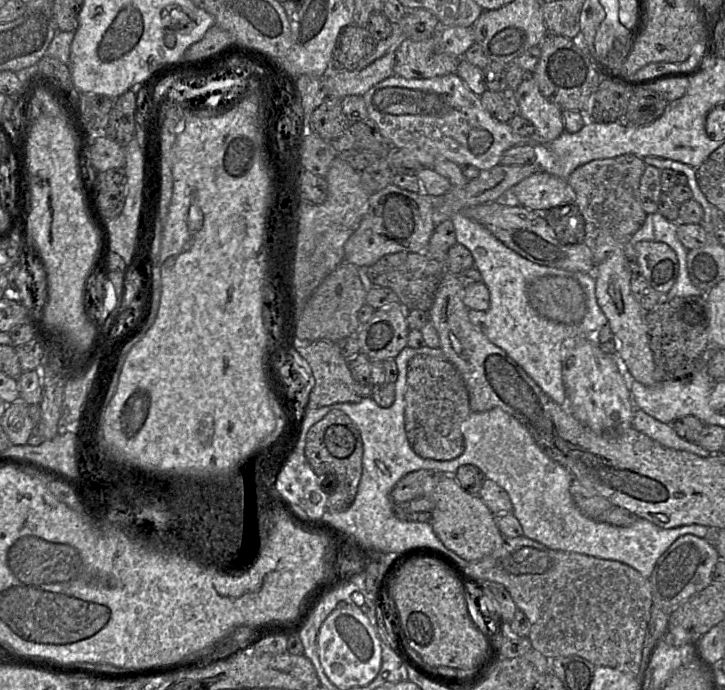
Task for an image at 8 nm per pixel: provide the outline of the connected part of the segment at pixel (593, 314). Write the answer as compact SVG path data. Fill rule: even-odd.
M462 213L451 216L456 242L465 246L474 258L474 267L479 270L482 282L490 292L490 307L486 311L484 333L496 346L503 349L541 387L554 402L567 406L567 394L562 377L564 358L580 337L595 337L600 328L608 324L596 294L596 279L592 273L567 271L533 263L508 248L486 227Z

